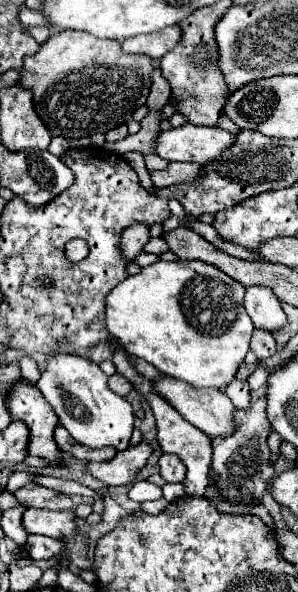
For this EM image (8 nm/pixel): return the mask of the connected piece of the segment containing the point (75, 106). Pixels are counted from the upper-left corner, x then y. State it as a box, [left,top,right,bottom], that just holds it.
[19,31,153,139]

